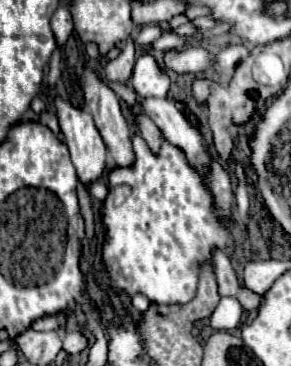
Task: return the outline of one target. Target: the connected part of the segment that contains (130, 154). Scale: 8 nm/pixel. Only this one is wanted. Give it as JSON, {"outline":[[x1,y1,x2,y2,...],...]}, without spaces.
{"outline":[[87,68,83,70,83,82,85,82,85,108,93,116,95,126,101,132,101,138,103,138,111,158,115,160,115,164,119,168,131,168,135,164,135,152,133,152,133,144,131,144,133,132,131,132,131,124,123,116,123,108,121,108,119,98,113,94,113,90,107,84,103,84,99,80,99,74,93,70,87,70]]}

